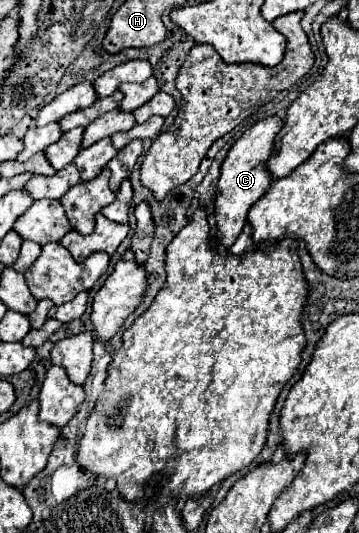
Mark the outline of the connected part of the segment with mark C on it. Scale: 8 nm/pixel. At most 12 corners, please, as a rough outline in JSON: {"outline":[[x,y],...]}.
{"outline":[[258,121],[232,145],[216,187],[216,235],[234,245],[274,181],[266,163],[284,121]]}

